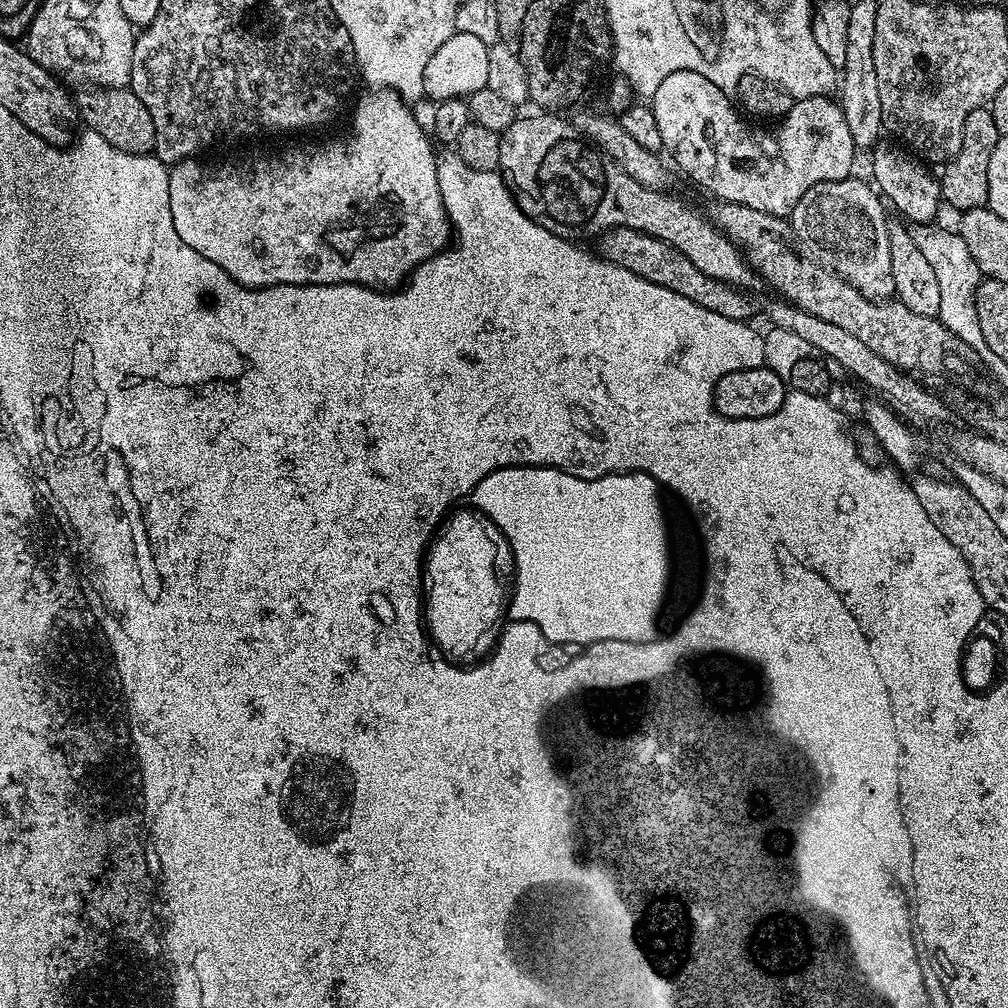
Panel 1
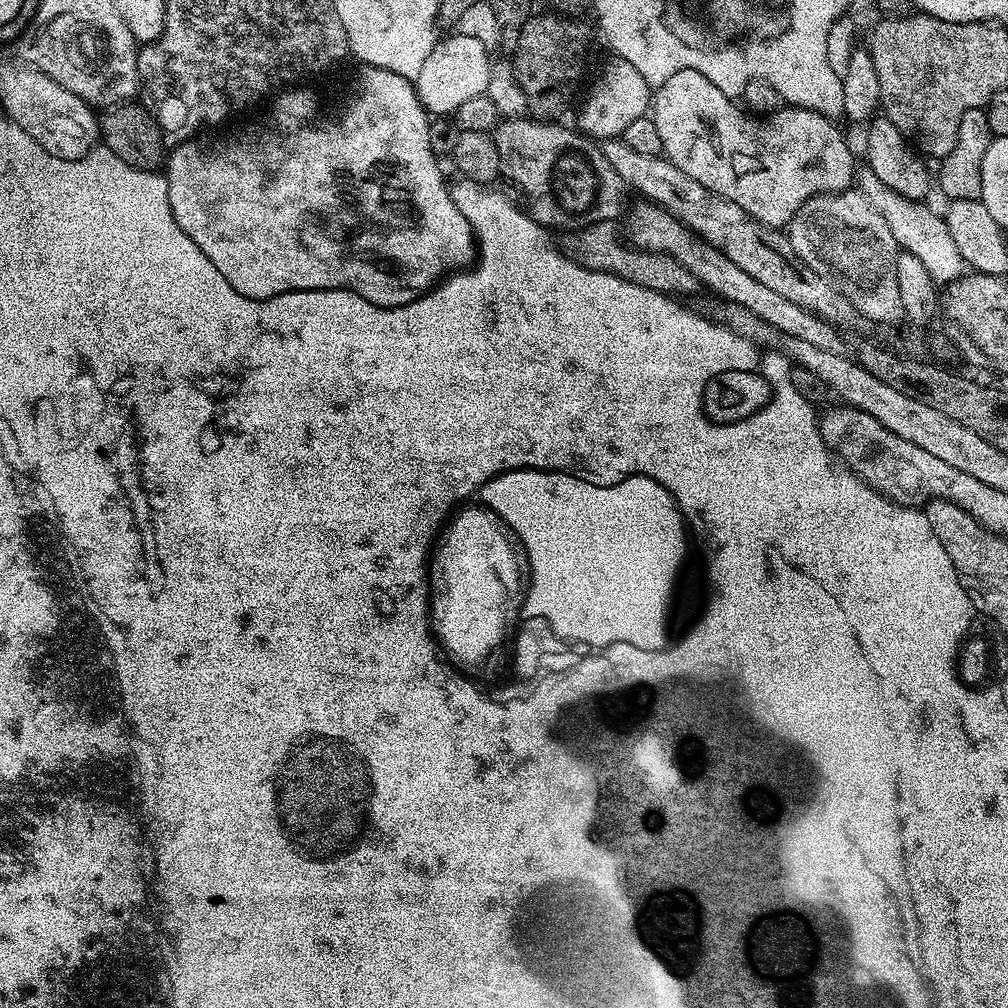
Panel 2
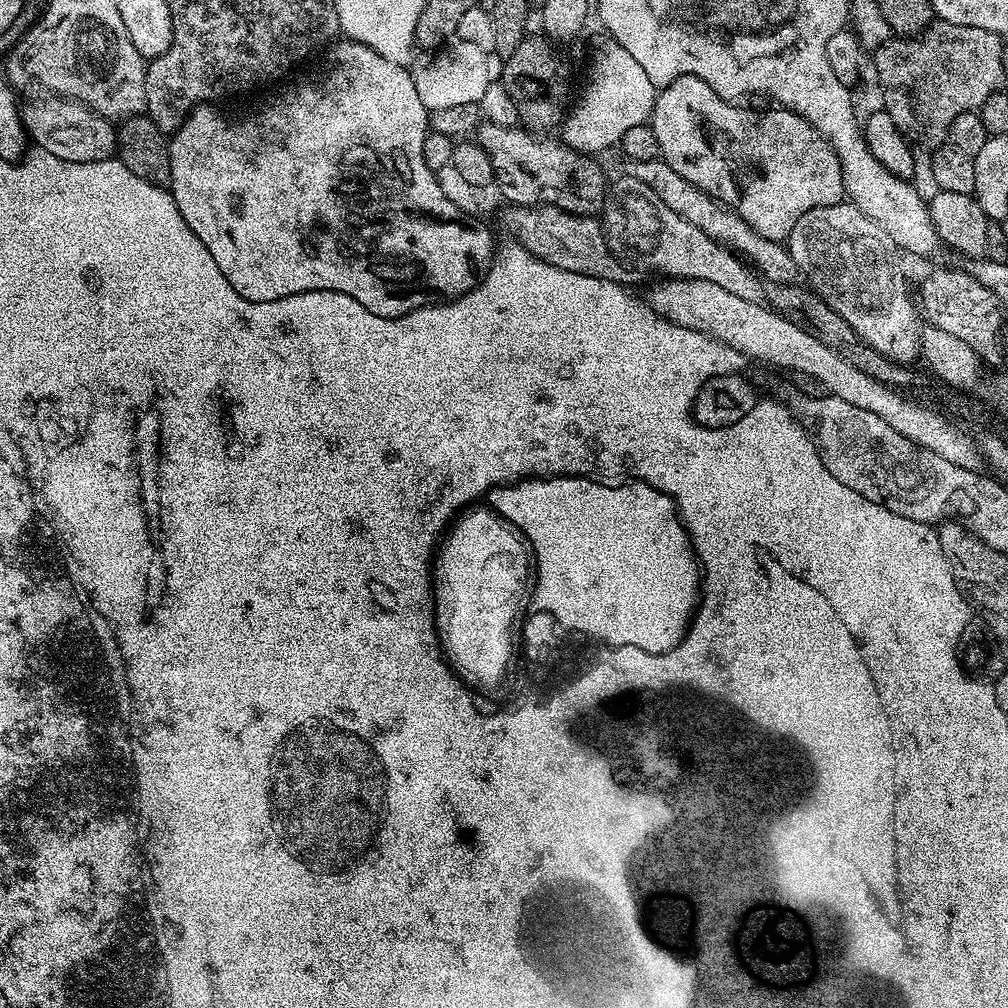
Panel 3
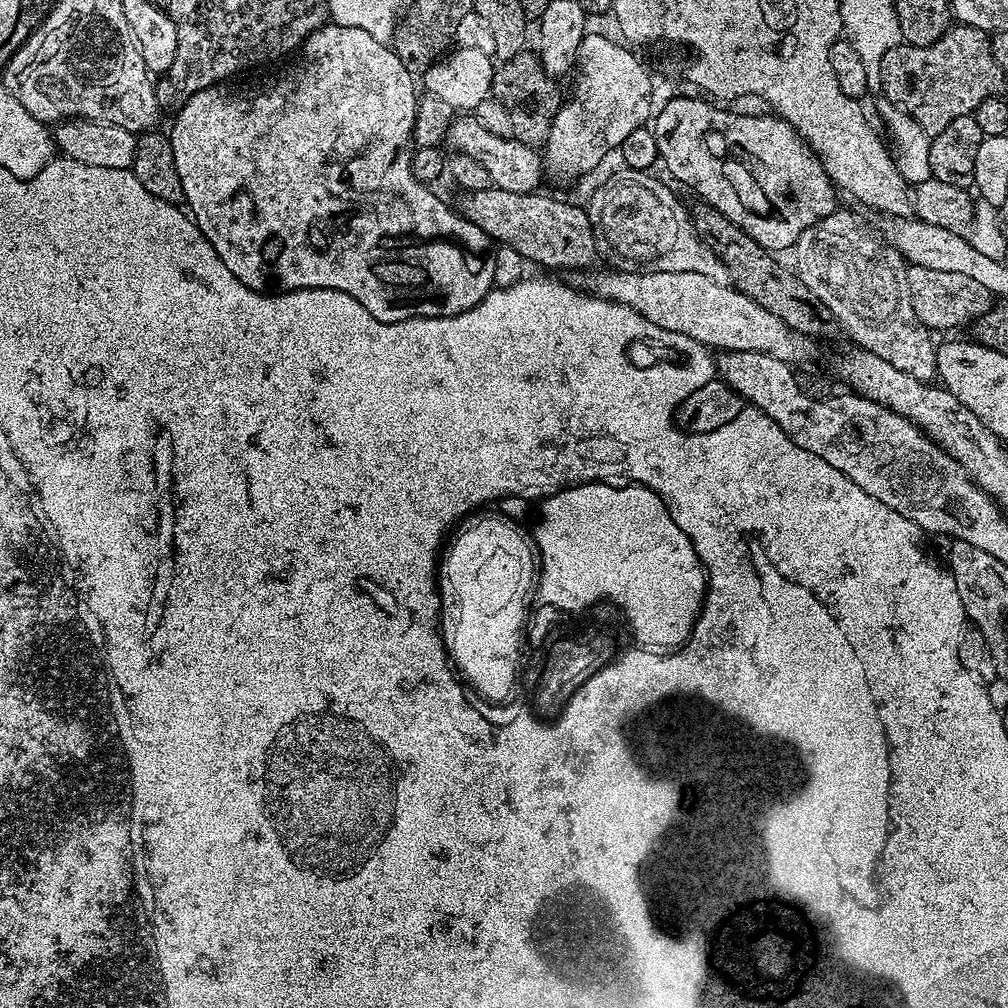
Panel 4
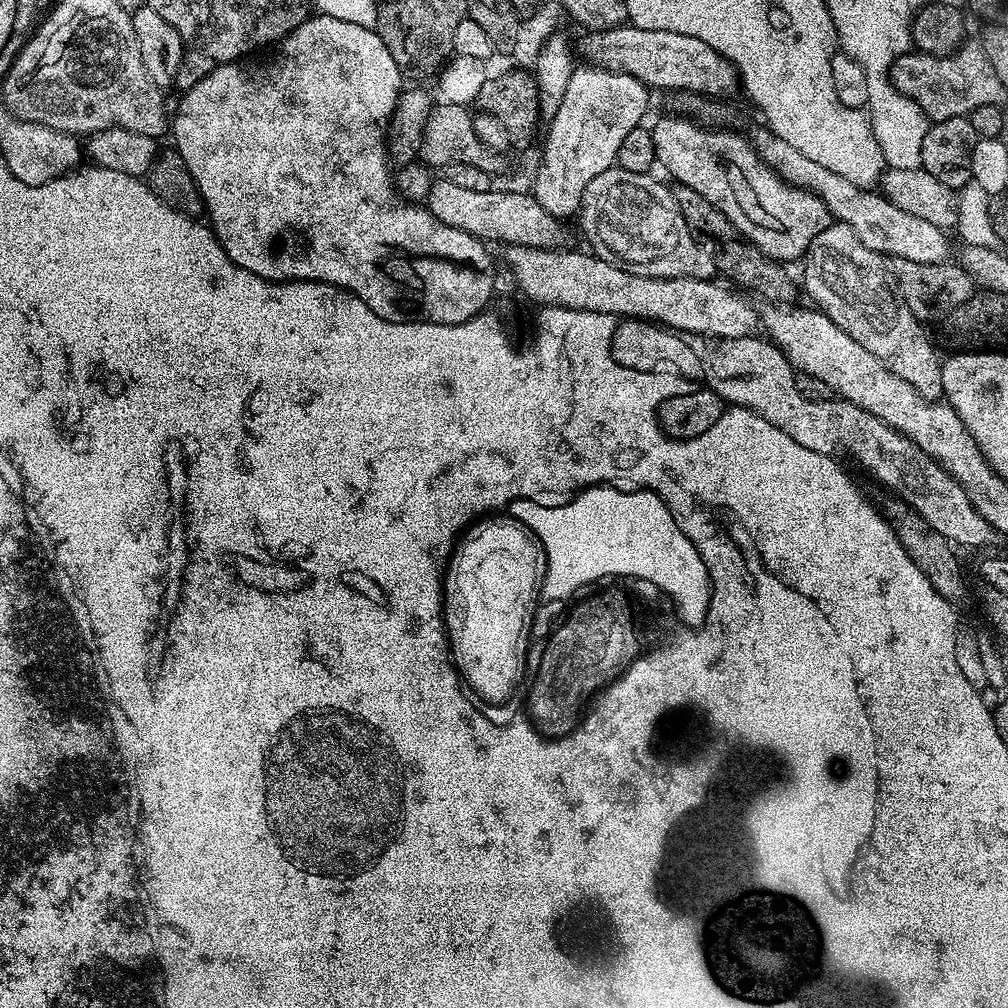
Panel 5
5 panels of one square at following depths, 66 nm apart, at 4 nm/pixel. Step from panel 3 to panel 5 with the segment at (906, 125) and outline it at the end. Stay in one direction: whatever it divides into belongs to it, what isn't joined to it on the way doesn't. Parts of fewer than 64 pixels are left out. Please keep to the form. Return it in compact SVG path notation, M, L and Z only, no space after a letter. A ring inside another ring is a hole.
M965 42L947 56L930 56L919 50L909 50L895 60L890 75L896 90L917 104L932 122L967 116L978 106L1005 103L1006 89L994 66L990 66L990 58L986 58L986 50L980 42ZM944 88L964 89L960 92L960 100L944 100Z

